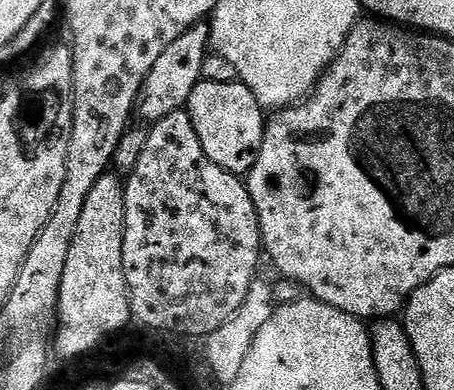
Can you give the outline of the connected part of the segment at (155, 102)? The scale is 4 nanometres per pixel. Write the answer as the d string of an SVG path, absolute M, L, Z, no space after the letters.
M203 21L182 32L182 36L178 36L178 40L174 40L174 44L170 44L170 48L162 52L162 56L158 56L154 68L150 68L150 76L146 76L138 99L138 114L141 114L148 124L161 122L166 116L187 107L190 92L194 92L196 85L202 81L203 62L210 55L211 40L211 25Z

